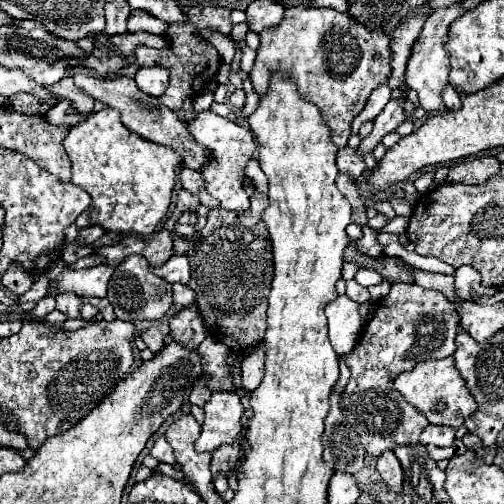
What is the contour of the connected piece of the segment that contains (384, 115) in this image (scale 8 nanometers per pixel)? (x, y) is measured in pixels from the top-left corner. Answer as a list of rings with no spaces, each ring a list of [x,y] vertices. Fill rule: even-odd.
[[[388,102],[386,108],[380,112],[380,116],[374,120],[374,130],[370,132],[370,136],[366,136],[362,140],[362,144],[358,146],[358,154],[362,156],[364,152],[372,152],[374,146],[390,132],[394,132],[402,122],[406,120],[406,110],[404,110],[404,102]]]

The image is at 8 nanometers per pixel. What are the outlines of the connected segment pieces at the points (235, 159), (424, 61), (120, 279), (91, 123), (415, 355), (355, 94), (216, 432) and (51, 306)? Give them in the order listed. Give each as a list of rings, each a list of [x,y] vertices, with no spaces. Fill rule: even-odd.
[[[210,110],[200,112],[192,122],[188,122],[188,130],[194,134],[198,144],[208,146],[208,150],[212,152],[212,162],[206,168],[202,168],[202,176],[206,178],[208,192],[220,200],[220,208],[240,210],[240,212],[248,210],[250,198],[242,188],[242,180],[244,180],[244,166],[256,152],[254,134],[236,122],[216,116]]]
[[[460,2],[454,4],[452,8],[444,8],[444,10],[434,12],[426,19],[422,36],[412,48],[412,56],[410,56],[408,68],[406,68],[406,84],[412,90],[418,92],[420,106],[426,112],[444,112],[446,110],[446,106],[442,102],[442,96],[440,96],[444,84],[448,82],[448,50],[446,50],[446,42],[448,42],[448,30],[451,23],[462,14],[464,14],[464,10],[460,8]]]
[[[128,256],[122,260],[112,274],[110,286],[108,286],[108,300],[114,306],[114,314],[118,320],[158,320],[172,308],[172,284],[168,284],[164,278],[152,274],[148,268],[148,260],[144,256]]]
[[[112,108],[92,112],[86,122],[70,130],[62,146],[72,162],[70,182],[92,196],[92,206],[76,220],[78,228],[98,224],[112,232],[154,234],[158,222],[168,212],[176,168],[180,164],[180,156],[172,148],[152,144],[136,132],[130,132],[120,124],[120,114]]]
[[[392,284],[388,298],[376,306],[374,317],[364,326],[354,350],[346,356],[352,376],[340,400],[348,424],[360,436],[362,446],[372,458],[394,450],[396,444],[418,442],[428,420],[394,390],[394,380],[400,372],[412,370],[422,360],[452,356],[456,352],[454,340],[458,328],[460,316],[456,306],[442,292],[418,284]]]
[[[296,4],[286,8],[282,24],[260,32],[260,48],[250,80],[258,96],[264,96],[274,72],[290,72],[298,92],[316,104],[330,124],[332,142],[344,148],[350,138],[350,124],[366,106],[370,92],[388,82],[390,56],[390,38],[382,32],[372,32],[348,14],[340,14],[332,8]]]
[[[214,392],[204,406],[206,420],[196,442],[198,452],[212,452],[222,444],[230,444],[242,432],[242,402],[236,392]]]
[[[48,292],[48,296],[46,298],[42,298],[40,302],[38,302],[38,306],[28,314],[28,316],[24,316],[24,320],[30,320],[30,318],[38,318],[38,320],[42,320],[44,316],[48,316],[52,310],[56,310],[56,296],[58,292]]]

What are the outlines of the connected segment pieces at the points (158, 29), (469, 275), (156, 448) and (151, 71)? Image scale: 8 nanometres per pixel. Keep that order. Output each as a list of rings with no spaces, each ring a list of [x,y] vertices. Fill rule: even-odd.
[[[132,10],[130,12],[130,18],[127,21],[127,29],[128,32],[146,30],[146,32],[154,32],[154,34],[166,34],[168,24],[164,24],[162,20],[156,20],[148,12],[136,12],[136,10]]]
[[[470,266],[458,268],[454,278],[456,278],[458,300],[466,300],[468,294],[472,294],[472,292],[478,292],[479,296],[492,296],[498,291],[496,287],[482,286],[480,284],[480,274],[474,268],[470,268]]]
[[[160,436],[156,442],[154,442],[154,446],[152,446],[152,450],[150,450],[150,456],[154,456],[158,462],[164,462],[164,464],[176,464],[176,458],[174,458],[174,452],[172,452],[172,448],[170,448],[170,444],[166,442],[166,438],[164,436]]]
[[[152,66],[152,68],[140,68],[136,74],[136,84],[144,94],[150,96],[162,96],[168,88],[168,70],[160,68],[160,66]]]

